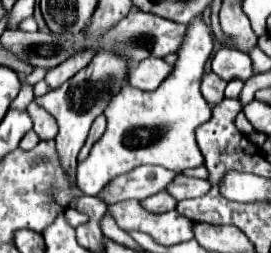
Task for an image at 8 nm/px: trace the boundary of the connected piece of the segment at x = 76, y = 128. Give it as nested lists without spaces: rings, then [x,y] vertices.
[[[102,51],[88,63],[88,67],[80,69],[60,89],[50,91],[42,97],[36,97],[36,103],[40,107],[44,107],[50,115],[54,115],[54,119],[58,121],[56,147],[58,147],[62,165],[72,179],[76,179],[76,155],[88,137],[88,129],[90,129],[94,117],[98,117],[104,111],[104,107],[108,105],[112,95],[116,95],[126,85],[126,67],[128,65],[130,63],[126,59],[116,57],[112,51]]]

